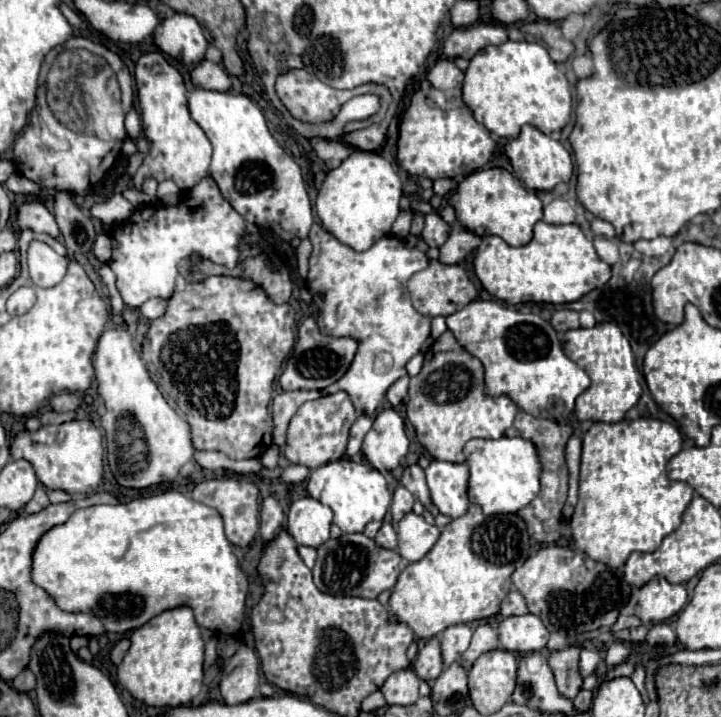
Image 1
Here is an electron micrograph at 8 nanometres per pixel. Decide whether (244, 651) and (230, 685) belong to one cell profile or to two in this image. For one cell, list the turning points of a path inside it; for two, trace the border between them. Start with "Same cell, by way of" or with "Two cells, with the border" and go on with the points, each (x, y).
Same cell, by way of (238, 673)

